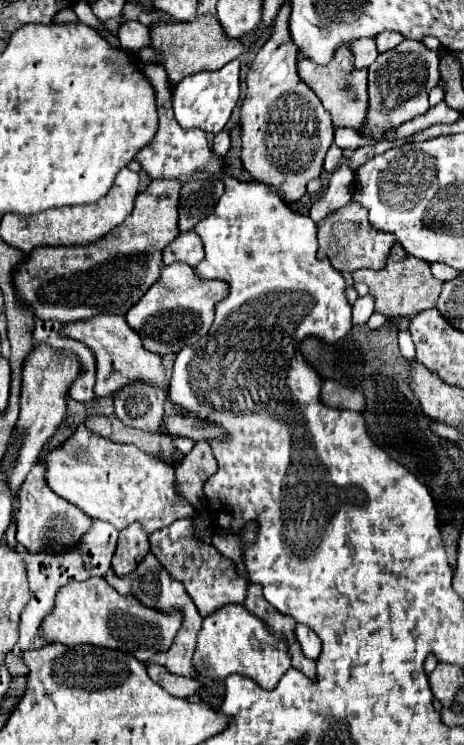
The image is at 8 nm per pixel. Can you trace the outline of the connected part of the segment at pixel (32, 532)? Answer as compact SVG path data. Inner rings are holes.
M36 463L24 483L20 485L18 493L18 509L16 509L16 523L18 523L18 533L16 541L26 549L26 551L60 551L66 545L76 543L80 539L80 533L88 529L88 515L80 511L76 505L68 503L60 495L52 493L48 487L46 479L42 477L46 473L46 467L42 463Z

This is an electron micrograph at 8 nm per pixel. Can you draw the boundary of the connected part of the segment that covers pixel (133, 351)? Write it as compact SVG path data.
M98 315L96 319L86 319L80 323L64 325L64 335L80 339L96 355L98 375L96 375L96 397L110 397L130 383L146 383L168 391L166 369L162 357L144 349L140 335L126 323L122 315Z

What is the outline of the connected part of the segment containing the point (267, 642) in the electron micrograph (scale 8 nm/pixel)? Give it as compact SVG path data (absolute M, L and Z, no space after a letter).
M226 605L204 617L192 663L202 677L224 681L228 675L238 673L254 679L266 691L274 689L280 677L292 667L288 647L284 647L282 641L272 639L272 635L264 631L264 623L260 623L260 619L256 619L244 605Z

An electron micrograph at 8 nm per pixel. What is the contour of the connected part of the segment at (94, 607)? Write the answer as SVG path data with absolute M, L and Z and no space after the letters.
M96 577L82 583L68 583L68 587L62 587L58 591L56 607L44 621L42 635L46 637L46 641L60 641L64 645L90 643L98 647L120 649L140 661L148 661L154 655L168 651L180 627L182 613L178 609L170 613L156 611L142 605L134 595L120 595L106 583L104 577Z

